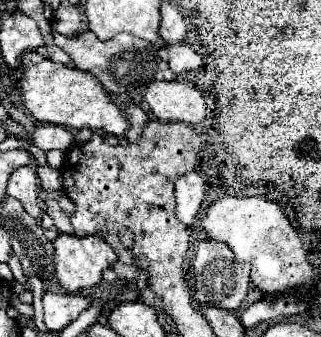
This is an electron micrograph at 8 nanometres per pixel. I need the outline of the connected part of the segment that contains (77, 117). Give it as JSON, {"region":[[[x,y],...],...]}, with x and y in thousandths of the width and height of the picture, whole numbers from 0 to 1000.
{"region":[[[115,154],[72,160],[65,279],[84,326],[134,368],[178,368],[215,386],[321,386],[327,398],[352,404],[383,404],[402,386],[396,350],[346,303],[333,267],[296,231],[283,231],[277,214],[159,184],[153,172],[134,172]]]}

